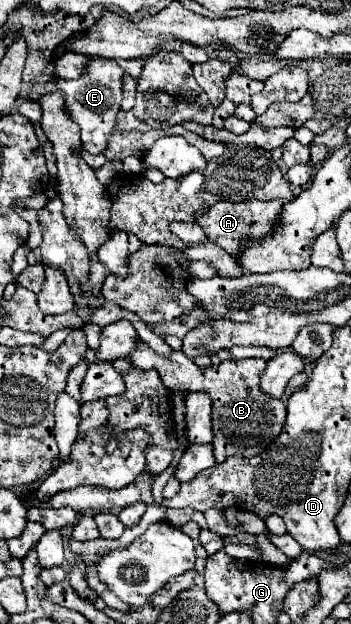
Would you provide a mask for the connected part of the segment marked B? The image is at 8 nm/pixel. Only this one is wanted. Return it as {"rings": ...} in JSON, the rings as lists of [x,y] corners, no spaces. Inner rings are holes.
{"rings":[[[145,343],[139,345],[137,351],[131,353],[133,365],[139,369],[157,369],[161,381],[171,391],[197,393],[203,391],[213,401],[213,453],[215,461],[223,463],[227,457],[253,457],[263,453],[275,437],[281,433],[285,425],[287,407],[281,399],[265,397],[261,393],[261,373],[265,371],[265,359],[239,359],[239,361],[223,361],[217,367],[197,367],[185,353],[173,351],[169,359],[157,355]]]}

